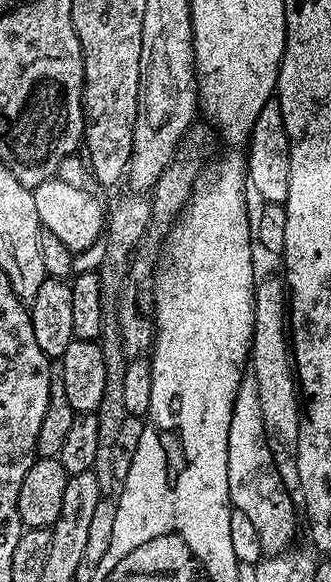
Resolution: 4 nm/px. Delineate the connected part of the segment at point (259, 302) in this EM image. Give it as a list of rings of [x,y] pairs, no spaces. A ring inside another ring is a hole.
[[[261,277],[256,283],[250,370],[256,373],[253,375],[255,382],[258,384],[258,400],[262,404],[262,420],[266,424],[266,440],[270,444],[270,452],[274,456],[274,464],[278,468],[278,472],[288,489],[293,492],[299,491],[298,436],[300,435],[300,420],[302,417],[302,398],[298,393],[296,372],[290,353],[290,335],[286,329],[286,283],[283,277]]]

